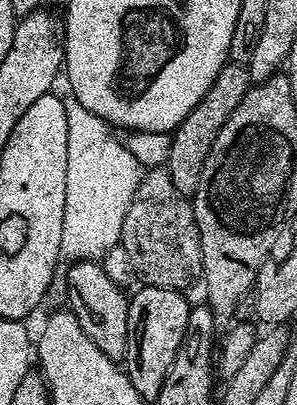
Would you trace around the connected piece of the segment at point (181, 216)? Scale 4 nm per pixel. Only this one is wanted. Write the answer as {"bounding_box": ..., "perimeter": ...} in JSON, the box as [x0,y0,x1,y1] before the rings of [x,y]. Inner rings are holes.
{"bounding_box":[119,168,203,290],"perimeter":[[[151,168],[141,176],[134,201],[131,202],[130,209],[127,210],[126,218],[122,223],[119,244],[129,254],[137,278],[147,286],[185,290],[192,279],[201,276],[203,267],[200,234],[197,231],[191,202],[178,193],[173,179],[165,168]]]}

